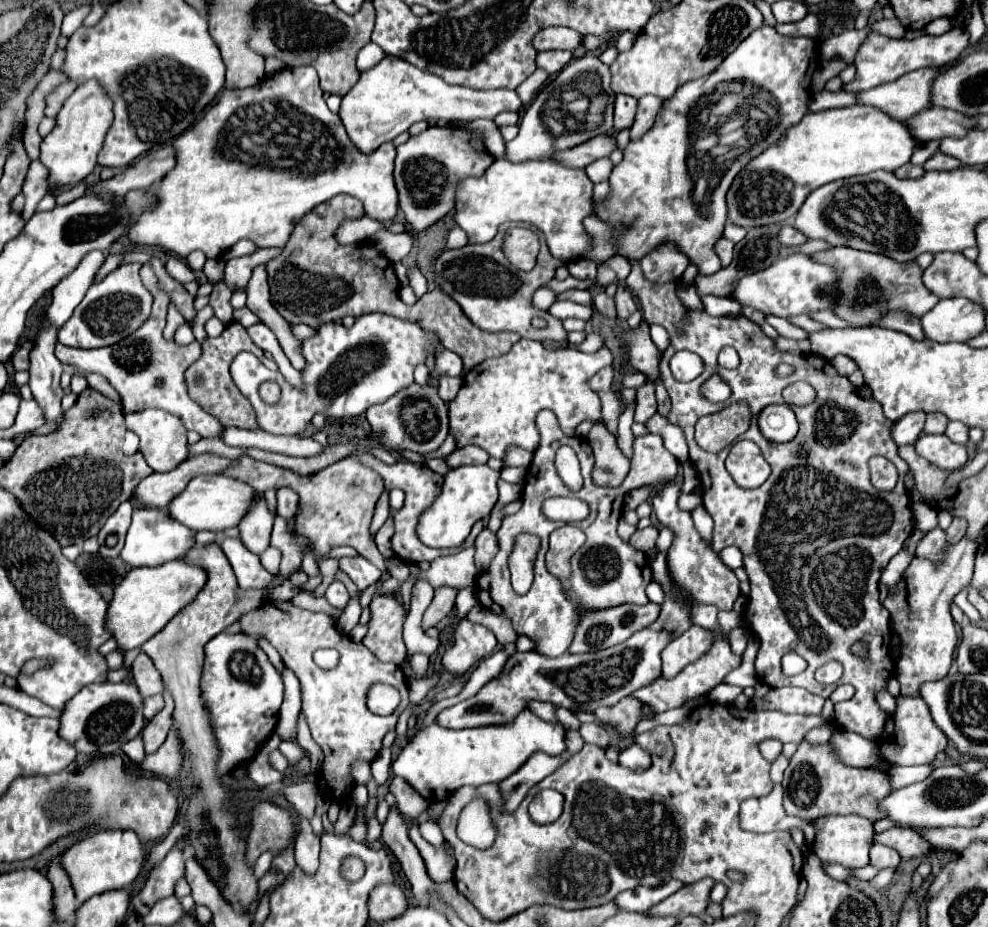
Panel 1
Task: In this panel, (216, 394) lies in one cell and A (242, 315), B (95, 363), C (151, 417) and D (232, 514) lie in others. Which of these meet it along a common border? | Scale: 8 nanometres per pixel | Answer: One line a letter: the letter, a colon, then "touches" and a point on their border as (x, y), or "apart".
A: touches (239, 322)
B: touches (193, 399)
C: apart
D: apart

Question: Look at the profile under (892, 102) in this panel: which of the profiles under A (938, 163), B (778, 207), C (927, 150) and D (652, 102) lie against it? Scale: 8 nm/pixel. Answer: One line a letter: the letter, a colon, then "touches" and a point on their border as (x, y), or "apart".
A: apart
B: touches (882, 111)
C: apart
D: apart

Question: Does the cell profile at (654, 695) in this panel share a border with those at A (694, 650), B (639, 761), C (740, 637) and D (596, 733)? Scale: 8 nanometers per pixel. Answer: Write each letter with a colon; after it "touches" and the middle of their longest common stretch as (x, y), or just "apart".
A: touches (693, 661)
B: apart
C: touches (731, 648)
D: apart

